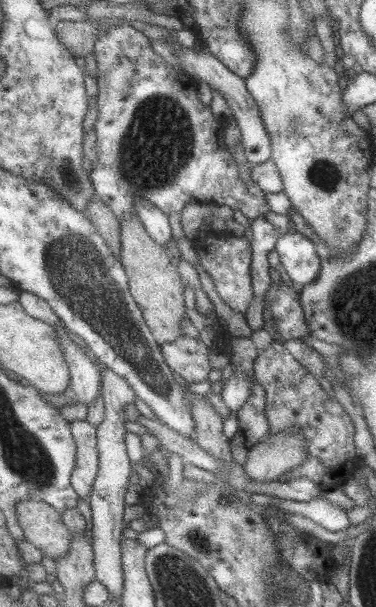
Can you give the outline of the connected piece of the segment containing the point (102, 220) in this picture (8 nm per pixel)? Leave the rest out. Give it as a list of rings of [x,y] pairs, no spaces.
[[[97,196],[97,199],[89,201],[84,215],[94,223],[97,231],[99,231],[107,245],[112,249],[113,255],[120,259],[120,251],[122,250],[120,221],[113,215],[113,211]]]

